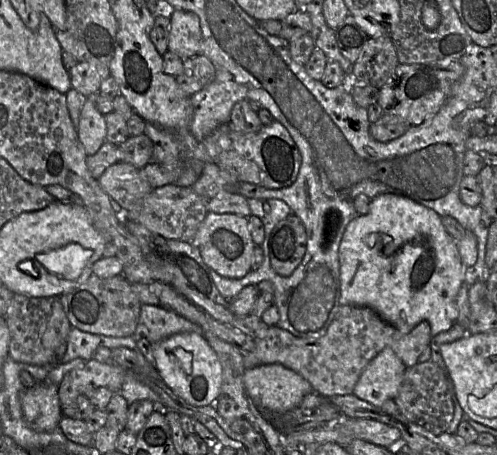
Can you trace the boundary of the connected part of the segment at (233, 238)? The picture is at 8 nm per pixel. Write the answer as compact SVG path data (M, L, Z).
M208 212L190 243L198 249L204 263L219 275L242 278L251 271L255 243L252 240L248 218L237 214Z

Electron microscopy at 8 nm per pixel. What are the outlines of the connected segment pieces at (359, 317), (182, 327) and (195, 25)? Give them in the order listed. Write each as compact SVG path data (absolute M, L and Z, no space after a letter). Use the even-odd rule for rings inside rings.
M340 305L326 333L320 338L303 339L277 326L270 326L263 337L254 339L254 350L243 357L243 362L246 369L260 365L281 364L304 377L311 384L313 392L323 397L331 397L353 394L353 389L364 368L385 347L392 348L403 364L411 367L418 363L419 356L430 342L431 330L426 321L420 322L409 333L403 334L369 307Z
M142 304L138 324L132 337L146 360L155 367L154 349L156 345L171 335L190 332L205 335L199 325L174 312Z
M182 9L168 11L170 17L168 50L182 59L198 55L202 42L199 17L194 12Z

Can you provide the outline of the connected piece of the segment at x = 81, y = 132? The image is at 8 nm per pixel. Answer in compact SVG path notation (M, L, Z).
M85 97L80 112L77 136L87 155L95 154L106 141L106 121L92 97Z

